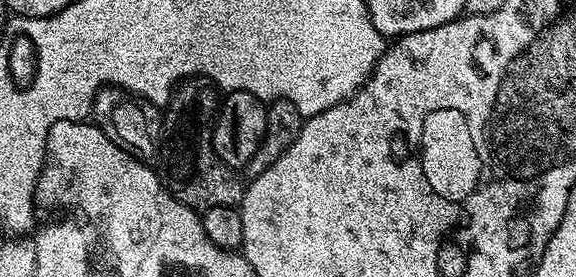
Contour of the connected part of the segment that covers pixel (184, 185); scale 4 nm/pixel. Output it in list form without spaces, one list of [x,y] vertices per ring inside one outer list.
[[[206,77],[183,79],[175,90],[170,92],[167,105],[167,111],[165,107],[161,115],[161,175],[173,198],[200,213],[214,207],[242,204],[244,184],[239,184],[239,179],[235,176],[238,174],[223,163],[221,157],[217,157],[211,140],[221,106],[221,95],[215,84]]]

